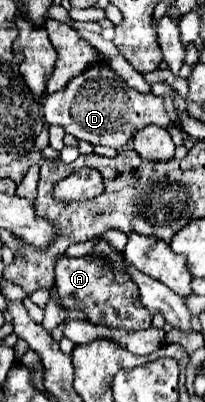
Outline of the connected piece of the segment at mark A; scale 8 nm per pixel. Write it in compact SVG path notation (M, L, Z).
M61 254L55 262L55 286L63 300L63 306L69 310L81 310L89 316L89 322L115 326L115 328L149 328L152 316L143 308L139 300L137 284L123 270L111 268L99 256L71 258Z

